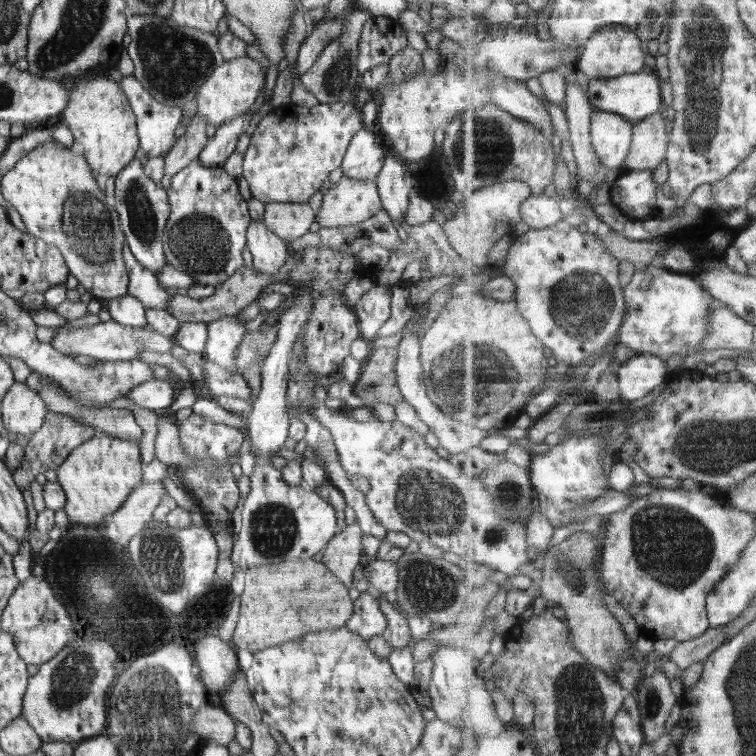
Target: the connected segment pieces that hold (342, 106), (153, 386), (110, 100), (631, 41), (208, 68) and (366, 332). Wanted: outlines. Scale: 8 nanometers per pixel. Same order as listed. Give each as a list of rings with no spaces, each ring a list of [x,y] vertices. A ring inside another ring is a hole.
[[[294,102],[275,107],[256,126],[250,145],[244,153],[243,176],[256,200],[268,203],[306,203],[320,190],[332,170],[341,166],[352,138],[362,130],[362,114],[349,102],[302,106]]]
[[[155,379],[134,386],[125,396],[130,397],[136,405],[152,410],[169,408],[177,398],[174,387],[168,381]]]
[[[84,74],[82,78],[74,76],[70,79],[74,82],[74,89],[70,90],[70,100],[62,110],[62,122],[70,128],[75,148],[82,151],[94,174],[102,178],[116,176],[136,158],[136,152],[140,148],[136,115],[131,109],[129,100],[120,84],[106,77],[94,74],[87,78]]]
[[[612,30],[612,32],[597,33],[580,50],[577,69],[584,72],[591,79],[593,78],[616,78],[644,72],[648,65],[647,58],[650,54],[644,52],[644,39],[638,32],[632,30]]]
[[[129,14],[127,18],[127,50],[134,63],[133,76],[142,83],[146,91],[154,98],[170,107],[180,107],[195,100],[198,88],[211,76],[211,73],[225,62],[219,52],[218,37],[212,33],[202,32],[194,28],[179,26],[172,17],[136,16]]]
[[[376,277],[373,288],[360,296],[356,302],[355,312],[362,339],[372,341],[374,335],[391,315],[392,297],[392,288],[386,284],[378,284]]]

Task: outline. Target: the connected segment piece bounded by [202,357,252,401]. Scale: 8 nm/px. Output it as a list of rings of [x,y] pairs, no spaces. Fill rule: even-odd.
[[[207,357],[202,363],[204,373],[204,385],[207,386],[214,396],[228,395],[248,401],[252,396],[248,381],[240,373],[228,372],[226,368],[218,366]]]

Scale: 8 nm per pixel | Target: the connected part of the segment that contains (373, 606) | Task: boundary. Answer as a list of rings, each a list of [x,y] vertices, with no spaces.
[[[362,592],[353,602],[353,614],[346,628],[369,641],[373,636],[383,634],[386,624],[387,619],[380,610],[378,598]]]

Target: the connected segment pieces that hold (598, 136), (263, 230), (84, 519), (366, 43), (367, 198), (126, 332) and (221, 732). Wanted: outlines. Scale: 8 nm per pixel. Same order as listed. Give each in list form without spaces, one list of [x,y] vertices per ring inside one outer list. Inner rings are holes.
[[[599,109],[594,113],[592,129],[594,145],[604,164],[621,170],[633,152],[636,123],[626,115]]]
[[[251,220],[245,239],[254,269],[266,275],[278,274],[291,254],[288,242],[268,230],[263,220]]]
[[[99,434],[77,446],[56,470],[65,492],[65,511],[69,522],[99,525],[112,517],[142,482],[140,445]]]
[[[373,17],[362,30],[357,70],[362,76],[366,71],[387,63],[398,51],[407,47],[407,31],[397,20]]]
[[[347,176],[331,185],[323,194],[322,205],[315,212],[319,228],[346,227],[370,218],[382,209],[376,179],[360,180]]]
[[[114,319],[106,322],[100,321],[98,324],[89,325],[81,328],[60,328],[57,330],[50,345],[56,347],[63,355],[73,357],[78,354],[91,356],[92,359],[100,361],[130,361],[136,359],[136,356],[144,350],[150,352],[170,352],[175,344],[175,337],[172,332],[156,331],[150,324],[142,327],[130,327],[120,324]]]
[[[209,703],[194,713],[190,731],[199,735],[203,741],[213,738],[217,744],[228,746],[236,738],[236,721],[222,706]]]

